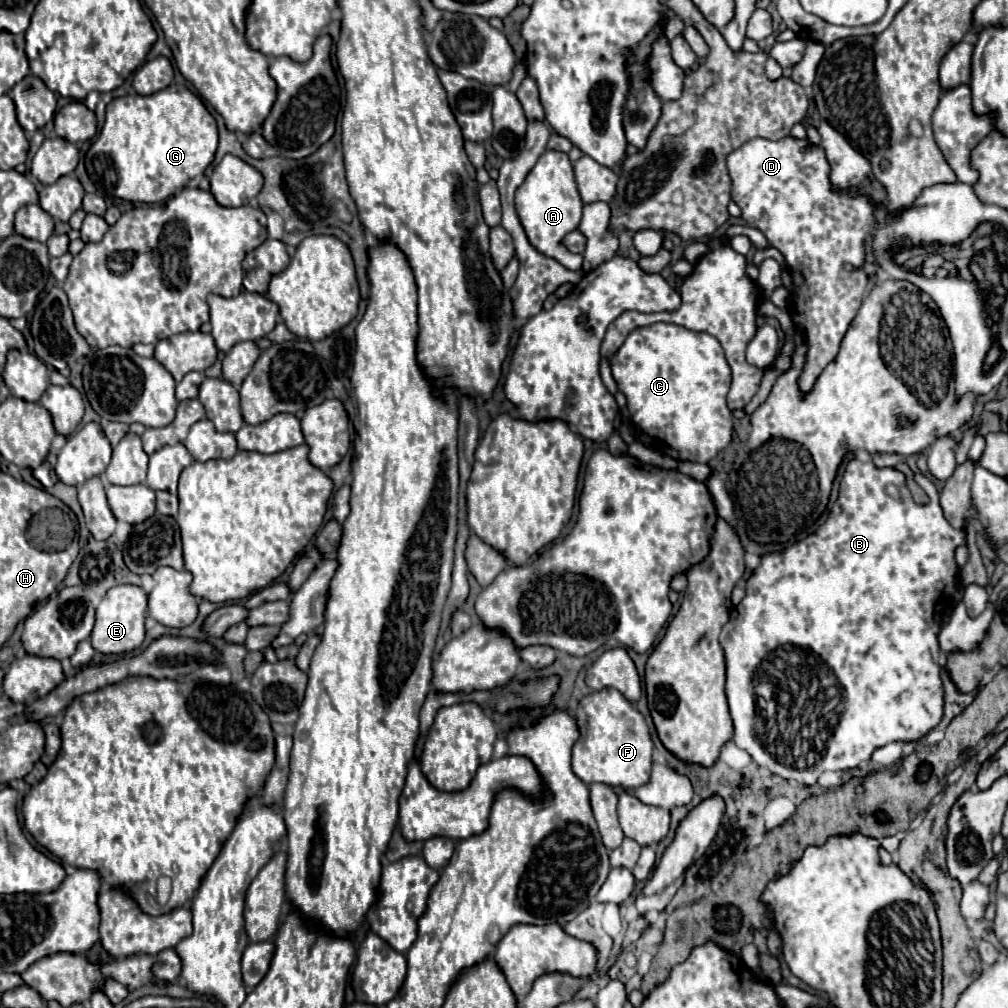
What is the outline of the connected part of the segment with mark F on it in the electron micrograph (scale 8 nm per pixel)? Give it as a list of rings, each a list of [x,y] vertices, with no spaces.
[[[604,688],[602,692],[584,696],[576,708],[576,720],[580,738],[572,750],[572,770],[582,782],[602,782],[608,786],[636,790],[650,780],[654,744],[648,724],[616,688]]]

